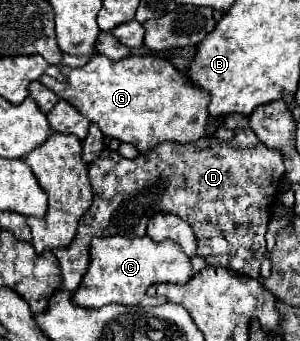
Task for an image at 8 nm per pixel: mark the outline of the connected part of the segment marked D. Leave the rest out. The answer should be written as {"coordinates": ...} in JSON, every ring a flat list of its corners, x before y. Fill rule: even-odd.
{"coordinates":[[252,128,236,130,236,136,228,142,220,142,214,136,200,138,200,142,190,144,178,144,178,142,164,142,156,146,150,152,138,154,134,160,122,158,114,150,104,150,100,158,96,158,90,164,90,182,94,190,94,204,92,208,82,216,78,236,72,240,68,248,54,250,54,256,60,262,62,270,62,290,74,292,84,274,88,272,88,260,90,260,90,240,96,236,126,236,126,238,138,238,146,234,148,220,152,214,168,212,184,218,196,238,198,238,198,256,202,256,208,266,222,266,236,270,244,276,258,278,260,276,260,264,266,256,266,228,270,222,270,208,272,200,276,196,278,184,284,178,284,162,282,154,276,150,266,148,260,138,254,134]]}

